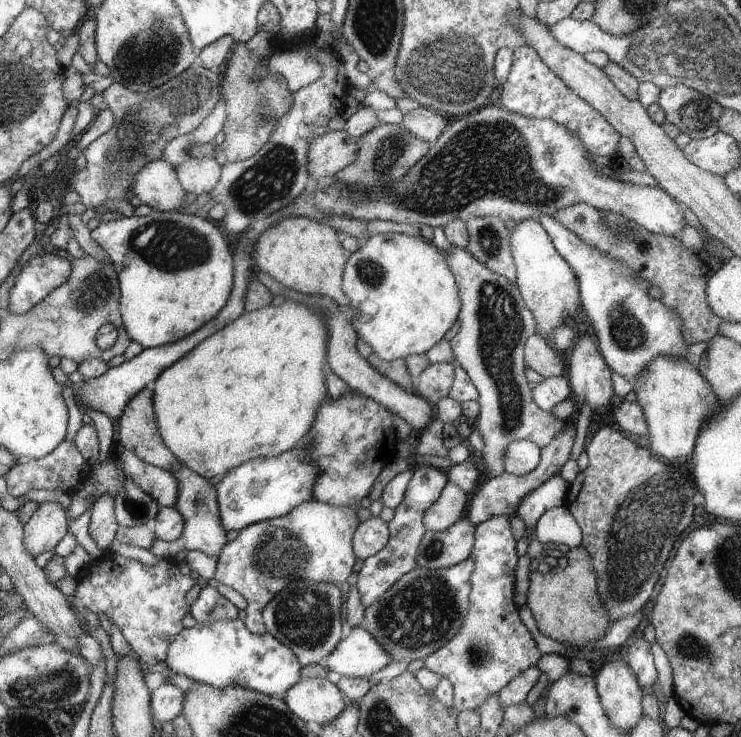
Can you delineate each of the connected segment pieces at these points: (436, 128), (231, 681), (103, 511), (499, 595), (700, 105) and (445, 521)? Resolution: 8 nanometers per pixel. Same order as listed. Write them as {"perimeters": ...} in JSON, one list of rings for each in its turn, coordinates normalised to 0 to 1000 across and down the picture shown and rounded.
{"perimeters":[[[[563,147],[563,149],[555,149],[555,152],[547,152],[544,157],[544,176],[560,182],[563,187],[574,190],[576,195],[584,195],[592,182],[606,171],[606,160],[595,157],[592,152],[587,152],[584,147]]],[[[328,841],[314,844],[287,844],[287,847],[263,847],[260,852],[242,858],[228,877],[225,904],[231,915],[252,917],[266,928],[298,934],[333,934],[366,947],[382,947],[385,939],[404,928],[406,901],[404,893],[368,866],[363,858],[355,863],[341,860]]],[[[136,673],[126,681],[123,692],[123,708],[120,708],[120,725],[128,733],[134,744],[144,744],[150,735],[155,735],[158,722],[158,700],[155,700],[155,678],[150,673]]],[[[684,700],[660,703],[641,714],[641,738],[633,754],[641,763],[641,771],[636,779],[633,828],[625,836],[625,849],[598,879],[571,893],[571,906],[579,906],[609,925],[611,961],[617,966],[644,963],[657,944],[676,939],[692,917],[725,904],[733,890],[709,849],[700,844],[700,825],[692,820],[695,768],[700,760],[695,738],[698,733],[692,730],[690,706]]],[[[922,114],[897,119],[887,141],[897,152],[897,166],[911,168],[911,174],[933,190],[951,190],[970,179],[968,163],[973,157],[973,144],[935,119]]],[[[603,654],[598,662],[598,670],[590,676],[590,681],[574,695],[574,716],[584,722],[595,722],[609,716],[617,706],[625,703],[630,689],[633,668],[617,662],[614,657]]]]}

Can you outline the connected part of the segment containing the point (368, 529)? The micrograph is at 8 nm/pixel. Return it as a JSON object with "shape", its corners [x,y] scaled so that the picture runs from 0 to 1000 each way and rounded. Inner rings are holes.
{"shape":[[[498,703],[487,708],[476,727],[476,752],[490,763],[503,752],[514,749],[525,733],[525,714],[511,703]]]}

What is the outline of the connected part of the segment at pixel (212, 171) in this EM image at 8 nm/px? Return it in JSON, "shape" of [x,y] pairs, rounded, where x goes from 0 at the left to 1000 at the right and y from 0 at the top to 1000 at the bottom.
{"shape":[[[255,214],[250,223],[244,223],[239,231],[239,242],[244,244],[244,252],[255,263],[282,263],[290,258],[290,252],[298,244],[298,225],[285,214]]]}

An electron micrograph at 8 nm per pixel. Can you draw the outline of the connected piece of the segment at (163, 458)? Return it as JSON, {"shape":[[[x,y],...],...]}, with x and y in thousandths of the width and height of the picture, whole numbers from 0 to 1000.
{"shape":[[[204,524],[188,529],[166,554],[166,564],[158,573],[158,594],[161,602],[166,605],[166,611],[177,611],[182,619],[188,619],[193,627],[225,638],[225,640],[236,640],[239,635],[247,635],[244,627],[239,624],[239,619],[233,619],[233,613],[223,605],[215,581],[212,581],[212,570],[209,570],[209,554],[206,554],[206,532]]]}

